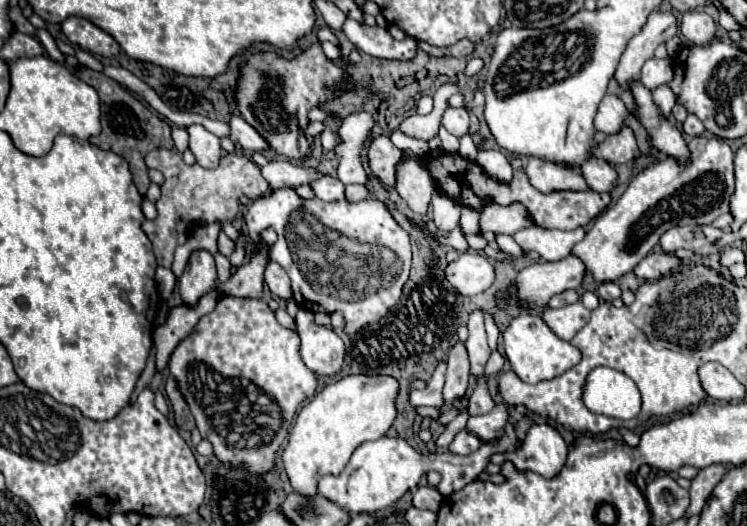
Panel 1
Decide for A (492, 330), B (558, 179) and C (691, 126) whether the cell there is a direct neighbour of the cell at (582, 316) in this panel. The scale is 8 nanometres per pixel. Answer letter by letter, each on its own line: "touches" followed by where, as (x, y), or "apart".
A: apart
B: apart
C: apart

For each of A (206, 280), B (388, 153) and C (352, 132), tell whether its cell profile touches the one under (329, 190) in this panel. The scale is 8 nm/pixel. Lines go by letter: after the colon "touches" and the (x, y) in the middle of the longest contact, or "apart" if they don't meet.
A: apart
B: apart
C: touches (341, 181)

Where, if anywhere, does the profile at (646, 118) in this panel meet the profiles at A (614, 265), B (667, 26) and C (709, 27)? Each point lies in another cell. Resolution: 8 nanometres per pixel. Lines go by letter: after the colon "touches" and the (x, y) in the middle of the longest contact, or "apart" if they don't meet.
A: touches (677, 161)
B: touches (630, 81)
C: apart

